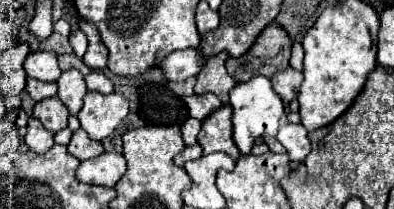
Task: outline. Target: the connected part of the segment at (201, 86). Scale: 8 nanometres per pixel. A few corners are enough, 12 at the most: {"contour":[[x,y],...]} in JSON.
{"contour":[[225,52],[207,60],[195,94],[213,92],[229,104],[235,80],[227,74]]}

